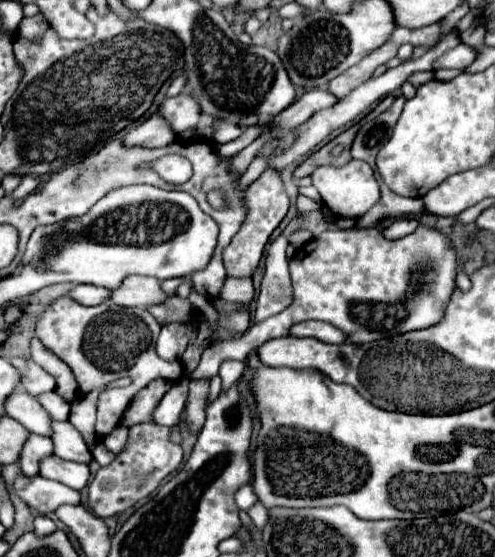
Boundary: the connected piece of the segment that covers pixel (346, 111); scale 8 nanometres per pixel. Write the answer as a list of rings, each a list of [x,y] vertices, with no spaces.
[[[450,33],[446,39],[442,39],[434,49],[430,49],[424,57],[420,57],[420,59],[416,59],[416,61],[406,61],[406,63],[402,63],[402,65],[398,65],[398,67],[394,67],[394,69],[388,69],[386,73],[382,73],[382,75],[378,75],[378,77],[372,77],[370,81],[366,81],[366,83],[362,83],[358,89],[354,89],[350,95],[346,95],[344,99],[340,99],[334,107],[330,107],[330,109],[324,109],[324,111],[318,111],[314,117],[310,117],[310,121],[306,121],[304,125],[300,125],[298,129],[296,129],[296,133],[298,133],[298,139],[296,139],[296,143],[294,143],[294,147],[290,147],[288,151],[284,151],[284,153],[278,153],[278,155],[274,155],[272,159],[270,159],[270,165],[274,167],[274,169],[282,169],[282,167],[286,167],[288,163],[292,163],[292,161],[296,161],[300,155],[304,155],[304,153],[308,153],[310,149],[314,149],[320,141],[324,141],[334,129],[338,129],[338,127],[342,127],[342,125],[346,125],[346,123],[350,123],[352,119],[356,119],[360,113],[364,113],[374,101],[378,101],[378,99],[382,99],[382,97],[386,97],[386,95],[390,95],[390,93],[394,93],[396,89],[400,89],[402,87],[402,83],[412,75],[412,73],[416,73],[416,71],[432,71],[432,63],[436,61],[436,57],[440,57],[444,51],[448,51],[448,49],[454,49],[456,45],[458,45],[460,41],[458,41],[458,35],[456,33]]]

